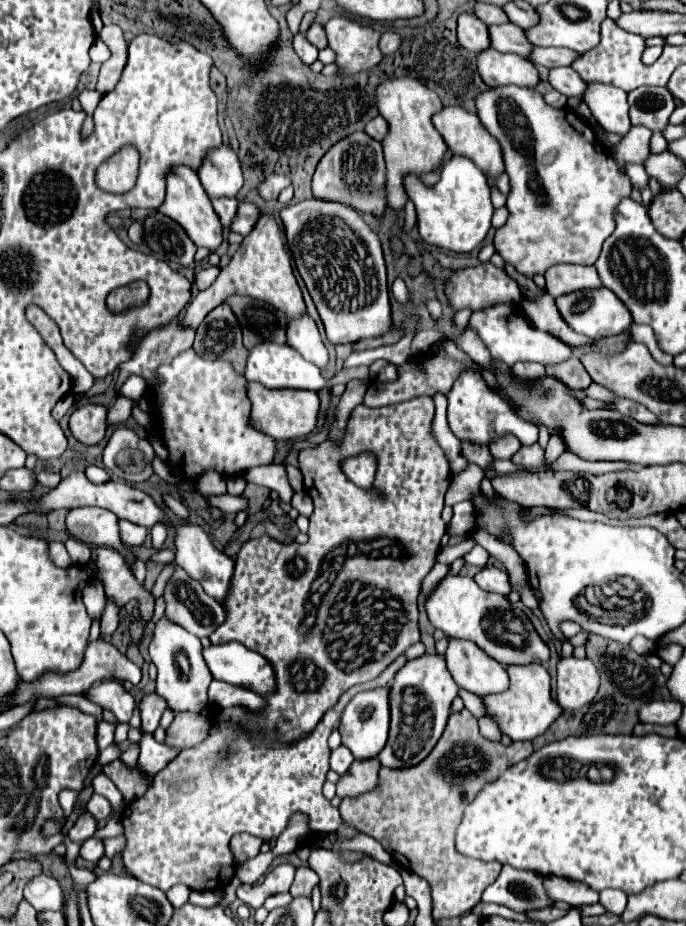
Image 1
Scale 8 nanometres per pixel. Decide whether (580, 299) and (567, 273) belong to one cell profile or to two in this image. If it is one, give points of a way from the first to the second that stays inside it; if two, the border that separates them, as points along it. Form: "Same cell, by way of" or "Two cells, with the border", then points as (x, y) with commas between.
Two cells, with the border (555, 299), (556, 297), (563, 296), (563, 294), (573, 293), (575, 292), (575, 290), (602, 287)

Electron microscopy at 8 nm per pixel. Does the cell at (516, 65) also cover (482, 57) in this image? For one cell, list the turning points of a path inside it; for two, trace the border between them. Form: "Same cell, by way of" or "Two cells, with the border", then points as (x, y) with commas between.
Same cell, by way of (499, 60)

